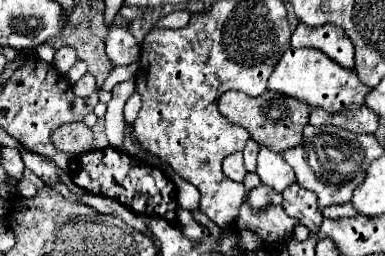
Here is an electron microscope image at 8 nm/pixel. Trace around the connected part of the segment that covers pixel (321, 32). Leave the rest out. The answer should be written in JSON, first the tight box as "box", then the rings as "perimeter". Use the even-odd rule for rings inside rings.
{"box":[291,24,353,70],"perimeter":[[[299,24],[297,30],[291,34],[291,46],[293,48],[317,48],[325,52],[331,60],[341,64],[343,68],[353,70],[353,44],[345,36],[343,28],[337,28],[333,24],[323,24],[317,28]]]}

